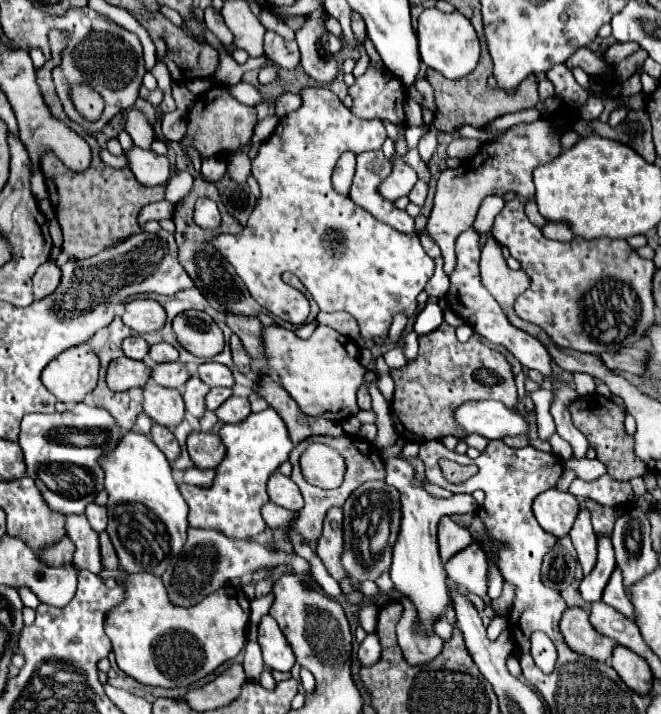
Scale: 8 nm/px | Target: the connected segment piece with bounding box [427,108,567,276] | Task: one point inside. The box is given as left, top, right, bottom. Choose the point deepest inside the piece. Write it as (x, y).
(459, 193)

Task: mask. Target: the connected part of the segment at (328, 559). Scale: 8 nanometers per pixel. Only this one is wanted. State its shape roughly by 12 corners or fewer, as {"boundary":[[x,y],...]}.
{"boundary":[[331,508],[317,542],[317,556],[337,582],[341,564],[343,512]]}

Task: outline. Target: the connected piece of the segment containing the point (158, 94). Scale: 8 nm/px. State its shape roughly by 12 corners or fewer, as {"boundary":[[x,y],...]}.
{"boundary":[[140,87],[139,96],[154,107],[159,106],[163,93],[159,88],[149,91]]}

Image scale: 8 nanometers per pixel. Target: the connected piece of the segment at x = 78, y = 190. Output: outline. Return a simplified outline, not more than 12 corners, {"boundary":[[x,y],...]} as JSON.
{"boundary":[[43,156],[63,250],[87,258],[139,232],[165,186],[93,158],[85,172]]}

